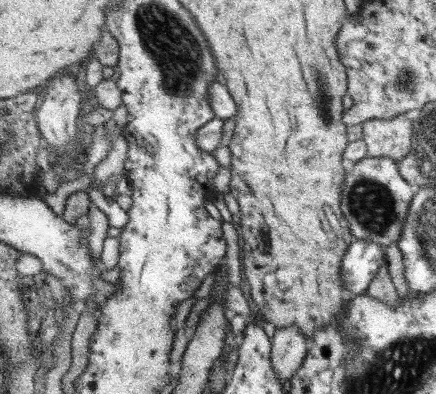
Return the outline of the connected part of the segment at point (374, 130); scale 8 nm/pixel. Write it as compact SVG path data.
M409 114L398 115L395 119L372 119L362 125L363 138L368 143L368 156L390 157L398 162L411 154L415 135L415 117Z

